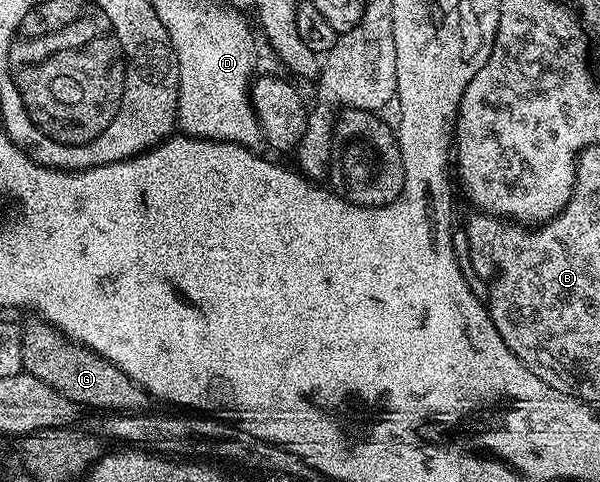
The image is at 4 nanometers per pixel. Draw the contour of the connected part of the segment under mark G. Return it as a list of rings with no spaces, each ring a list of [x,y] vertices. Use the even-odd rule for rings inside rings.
[[[33,318],[29,325],[21,328],[21,366],[39,378],[39,382],[47,382],[47,386],[59,390],[59,394],[82,409],[102,408],[100,411],[105,414],[132,414],[146,411],[151,404],[149,393],[127,378],[123,370],[107,362],[99,353],[70,340],[40,318]]]

